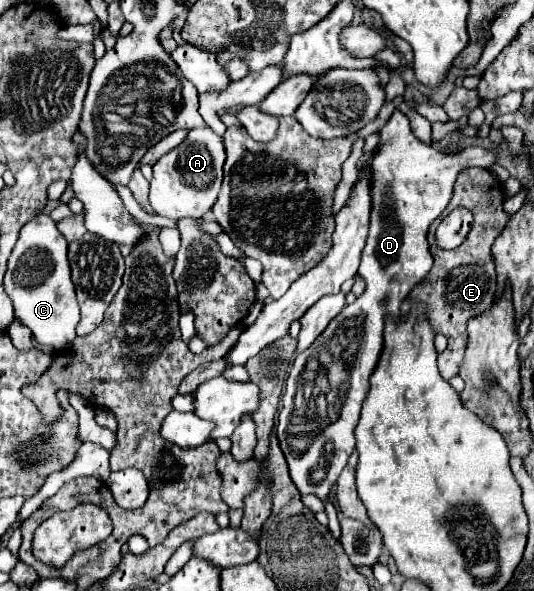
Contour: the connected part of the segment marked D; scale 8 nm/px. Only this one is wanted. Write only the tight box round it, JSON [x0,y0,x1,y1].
[277,111,497,499]

